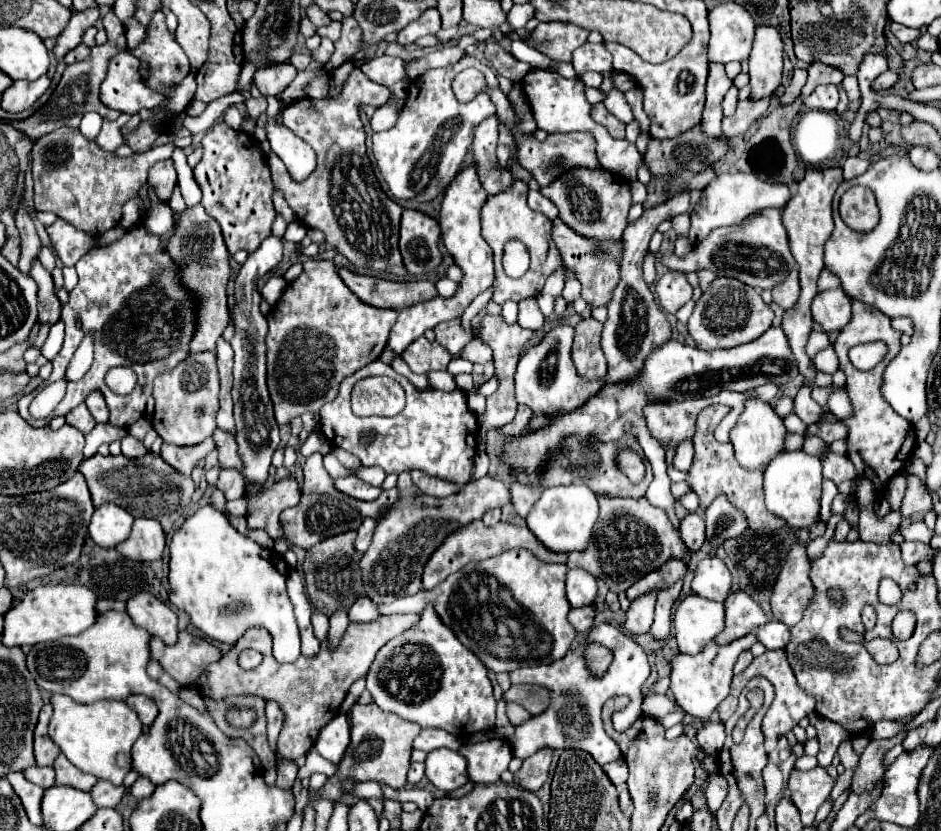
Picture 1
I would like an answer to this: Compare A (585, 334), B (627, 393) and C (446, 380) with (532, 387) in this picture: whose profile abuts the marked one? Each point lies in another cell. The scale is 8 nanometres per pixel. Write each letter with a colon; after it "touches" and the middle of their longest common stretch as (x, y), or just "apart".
A: touches (574, 364)
B: touches (576, 408)
C: apart

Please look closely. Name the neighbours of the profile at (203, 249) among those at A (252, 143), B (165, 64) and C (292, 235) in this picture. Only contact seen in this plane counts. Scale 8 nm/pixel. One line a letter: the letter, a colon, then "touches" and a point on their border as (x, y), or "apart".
A: touches (218, 225)
B: apart
C: apart

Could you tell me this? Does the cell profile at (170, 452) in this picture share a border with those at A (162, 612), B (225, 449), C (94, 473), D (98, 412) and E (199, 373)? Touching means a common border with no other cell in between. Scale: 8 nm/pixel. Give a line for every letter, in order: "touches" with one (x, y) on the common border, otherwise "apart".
A: apart
B: touches (215, 442)
C: touches (173, 466)
D: apart
E: touches (187, 445)

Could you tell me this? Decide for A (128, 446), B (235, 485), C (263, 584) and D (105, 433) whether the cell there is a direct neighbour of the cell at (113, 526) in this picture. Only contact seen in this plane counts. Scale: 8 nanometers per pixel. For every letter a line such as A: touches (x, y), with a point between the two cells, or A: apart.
A: apart
B: apart
C: apart
D: apart

